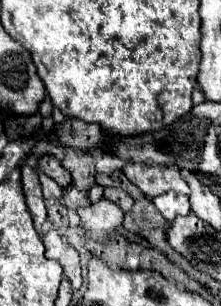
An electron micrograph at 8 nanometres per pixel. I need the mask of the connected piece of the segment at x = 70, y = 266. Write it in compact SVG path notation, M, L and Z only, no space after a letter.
M49 230L43 236L43 244L45 244L45 256L51 260L57 260L63 268L63 274L71 280L73 290L79 290L81 286L81 266L79 266L79 254L77 250L65 242L55 230Z

